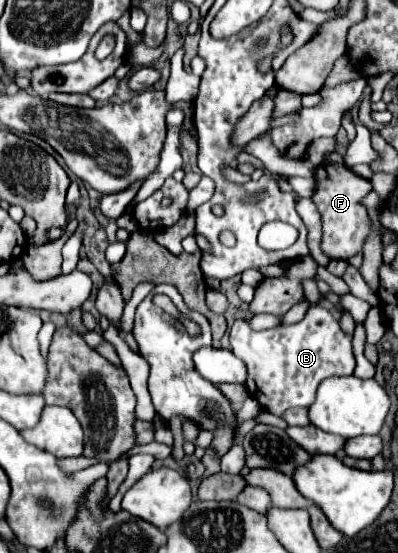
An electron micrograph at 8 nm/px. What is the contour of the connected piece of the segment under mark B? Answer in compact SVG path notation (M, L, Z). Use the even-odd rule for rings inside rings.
M320 305L308 309L306 317L294 325L280 325L266 331L250 329L246 319L236 319L230 329L230 349L246 363L246 389L262 409L282 415L292 407L310 407L322 379L332 375L352 375L356 361L352 355L352 337Z

